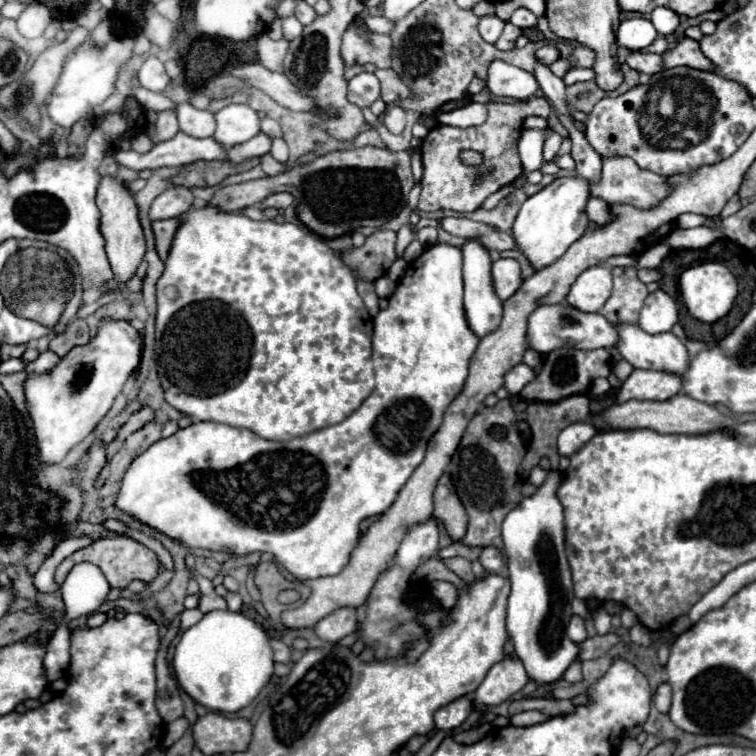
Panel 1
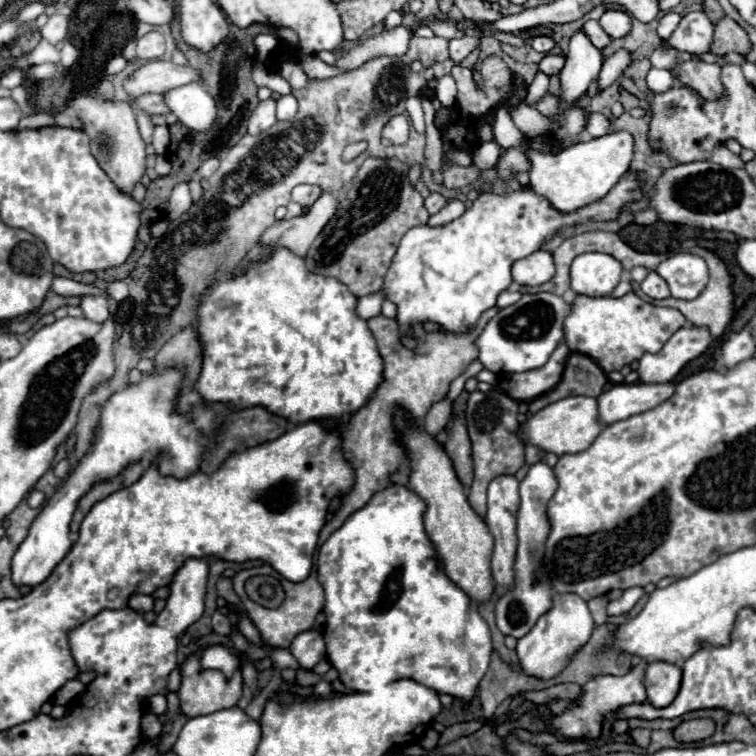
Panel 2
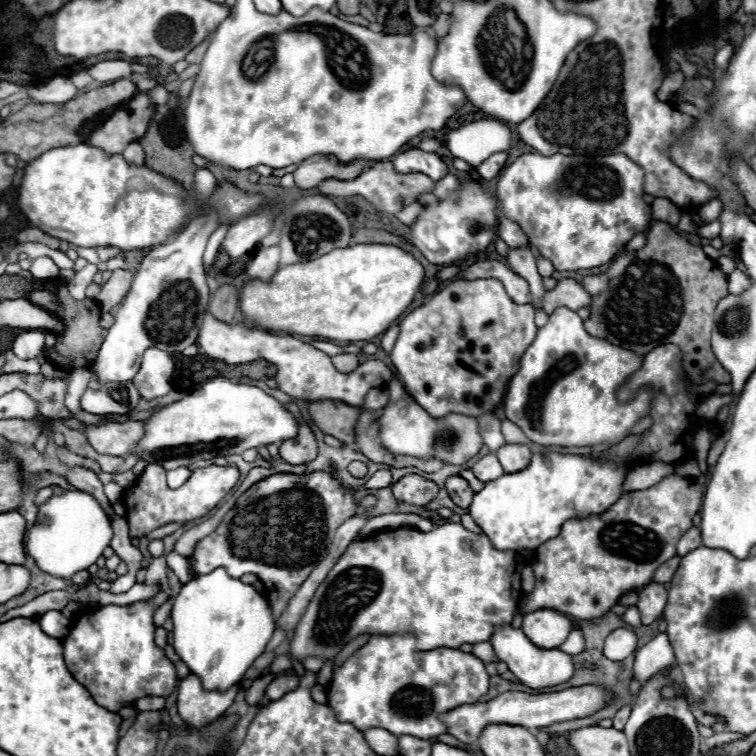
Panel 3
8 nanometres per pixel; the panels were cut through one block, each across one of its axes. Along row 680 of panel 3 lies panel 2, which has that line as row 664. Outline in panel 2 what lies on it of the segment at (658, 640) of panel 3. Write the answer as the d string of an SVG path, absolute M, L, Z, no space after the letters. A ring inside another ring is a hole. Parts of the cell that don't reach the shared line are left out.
M646 662L638 664L634 670L630 670L622 678L614 678L610 674L600 674L600 676L594 676L592 680L588 680L582 686L582 692L580 692L578 700L574 700L572 706L566 712L552 718L554 730L560 736L570 738L570 740L594 740L594 738L598 738L602 734L602 720L606 718L606 714L610 714L616 708L626 706L626 704L646 702L646 690L644 690L644 684L642 684L644 668L646 668Z

